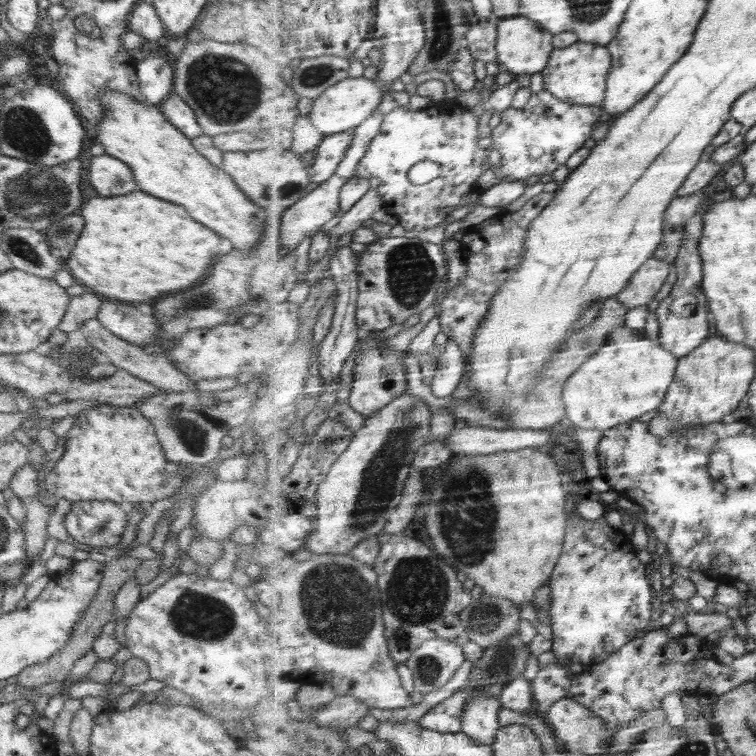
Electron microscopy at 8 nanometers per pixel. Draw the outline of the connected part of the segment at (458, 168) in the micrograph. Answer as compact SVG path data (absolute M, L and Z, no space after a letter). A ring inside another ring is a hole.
M456 102L432 103L421 111L410 110L406 106L397 107L387 115L382 132L372 140L367 155L359 164L357 176L367 179L374 178L374 176L381 178L381 184L378 187L380 196L384 196L387 209L397 217L399 225L406 232L412 230L428 232L428 229L448 222L452 212L462 208L466 195L478 190L476 184L480 176L494 168L490 162L491 149L478 146L478 142L482 140L478 128L480 128L478 113L458 106ZM425 160L437 162L441 167L441 176L428 184L416 185L409 177L410 171L416 164Z

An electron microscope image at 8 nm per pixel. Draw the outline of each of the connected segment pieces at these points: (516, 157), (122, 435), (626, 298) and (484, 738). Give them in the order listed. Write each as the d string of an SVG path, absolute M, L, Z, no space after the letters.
M546 88L534 93L524 108L512 107L504 112L501 123L492 130L492 149L499 150L502 156L500 176L512 181L527 180L536 174L552 174L586 146L596 124L602 122L604 116L606 112L601 105L565 101Z
M92 405L75 414L76 421L67 432L65 449L55 466L41 476L44 500L52 503L59 498L73 502L81 500L109 500L119 505L126 503L152 504L180 492L194 471L185 462L170 462L164 454L154 425L136 407Z
M651 258L643 268L636 273L632 283L624 292L619 294L619 299L629 309L648 305L657 300L664 285L671 279L671 264L659 258Z
M472 692L472 704L468 704L468 712L464 712L463 731L478 744L494 746L500 726L500 710L503 704L499 698L478 696Z

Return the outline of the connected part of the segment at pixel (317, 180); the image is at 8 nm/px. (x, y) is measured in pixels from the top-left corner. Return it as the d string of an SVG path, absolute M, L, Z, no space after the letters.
M351 132L327 135L320 148L311 157L310 173L314 186L330 180L349 151Z

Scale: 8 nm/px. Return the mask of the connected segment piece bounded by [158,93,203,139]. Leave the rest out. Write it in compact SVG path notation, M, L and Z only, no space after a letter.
M172 93L159 103L158 107L164 113L166 120L189 139L203 134L202 127L198 124L194 111L180 96Z

